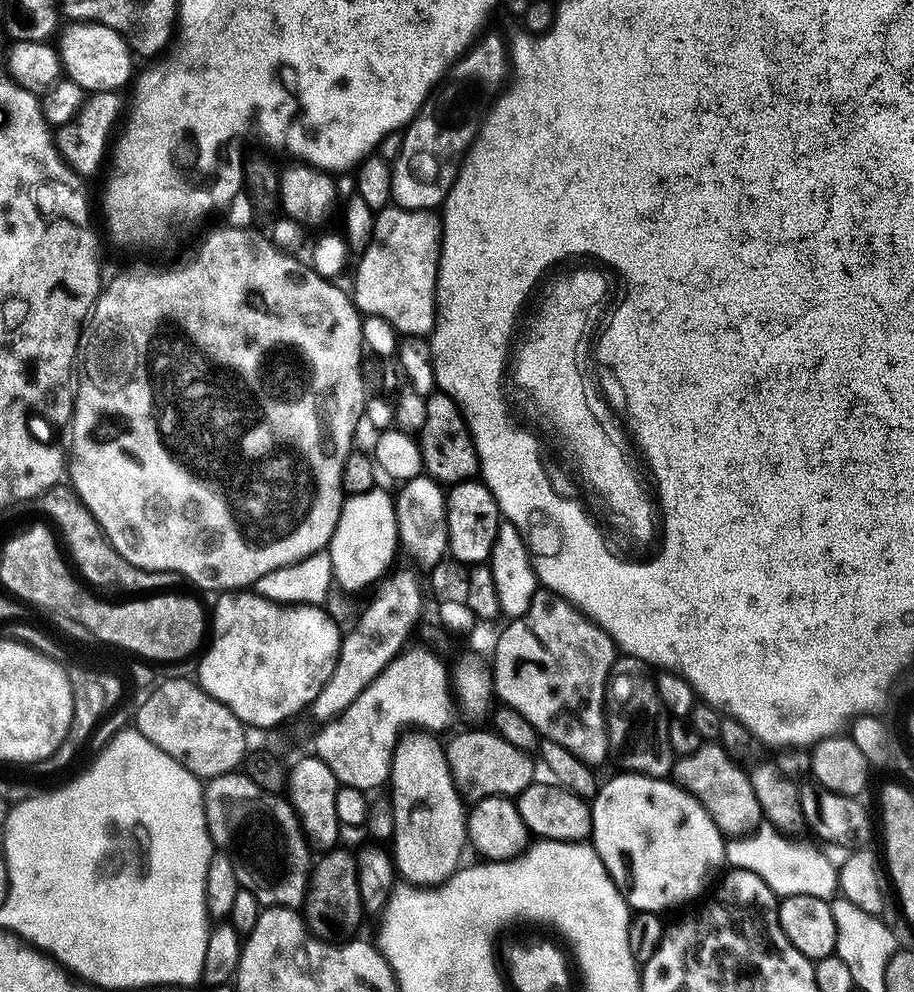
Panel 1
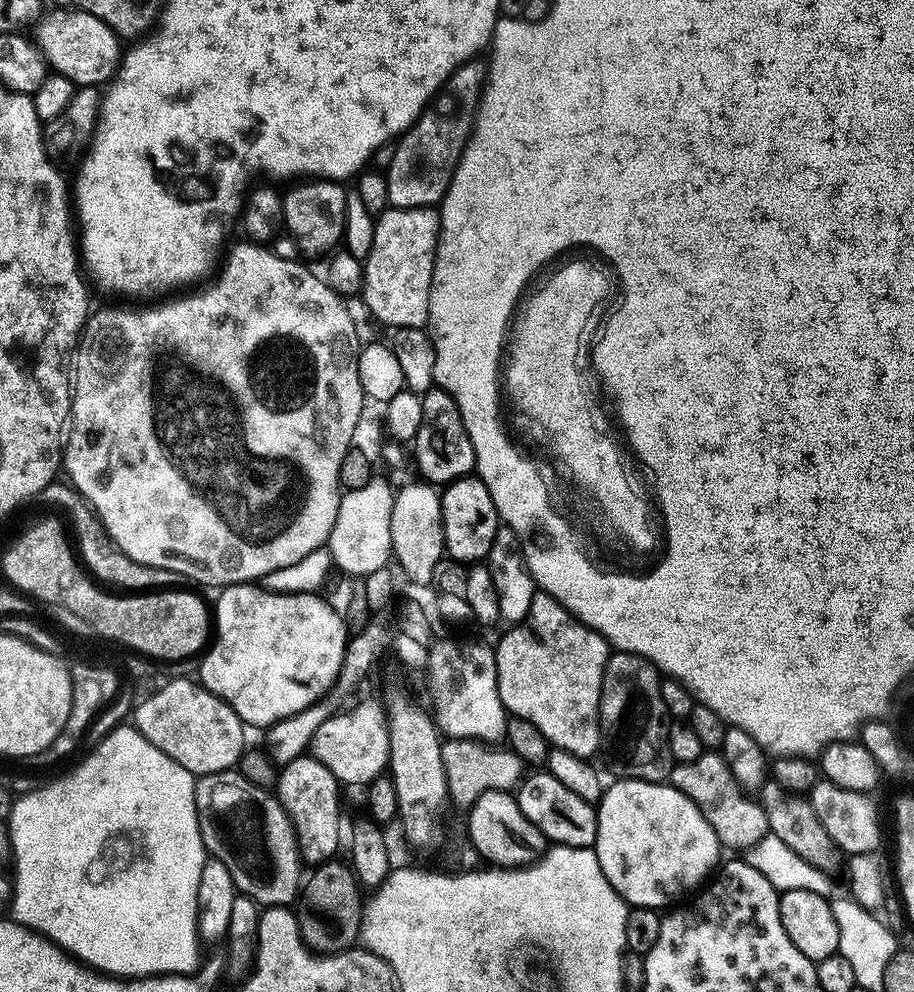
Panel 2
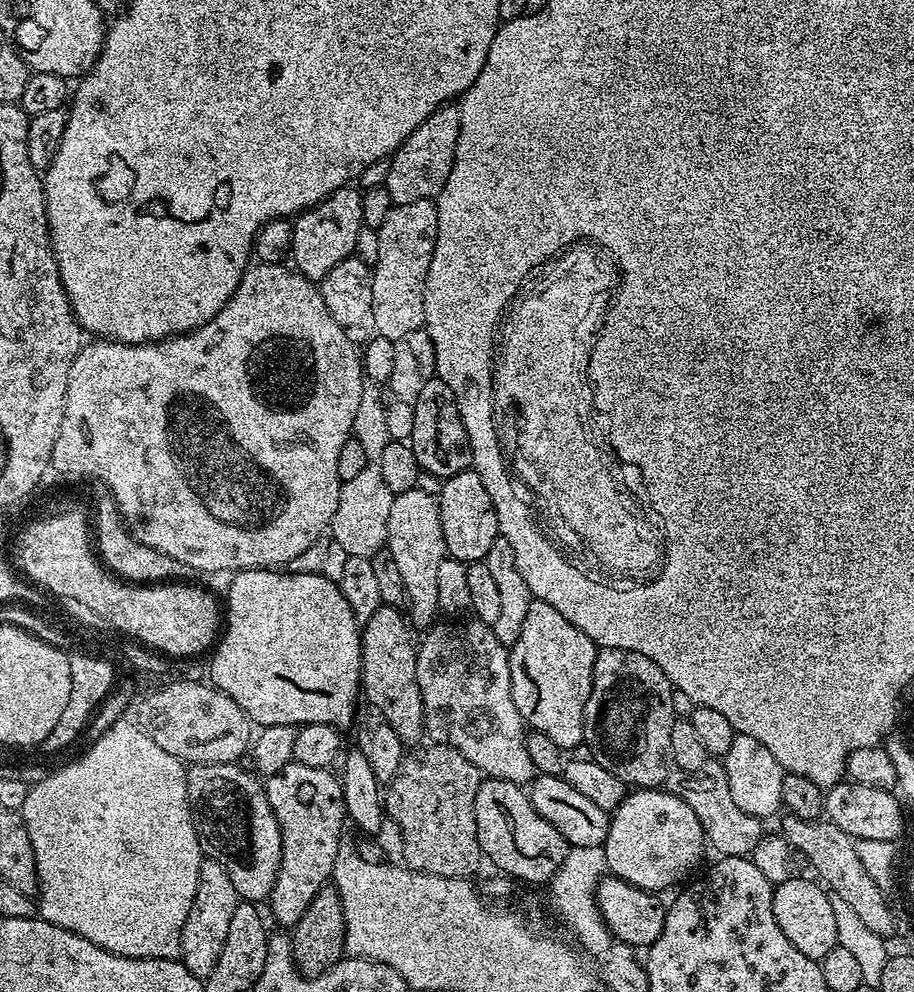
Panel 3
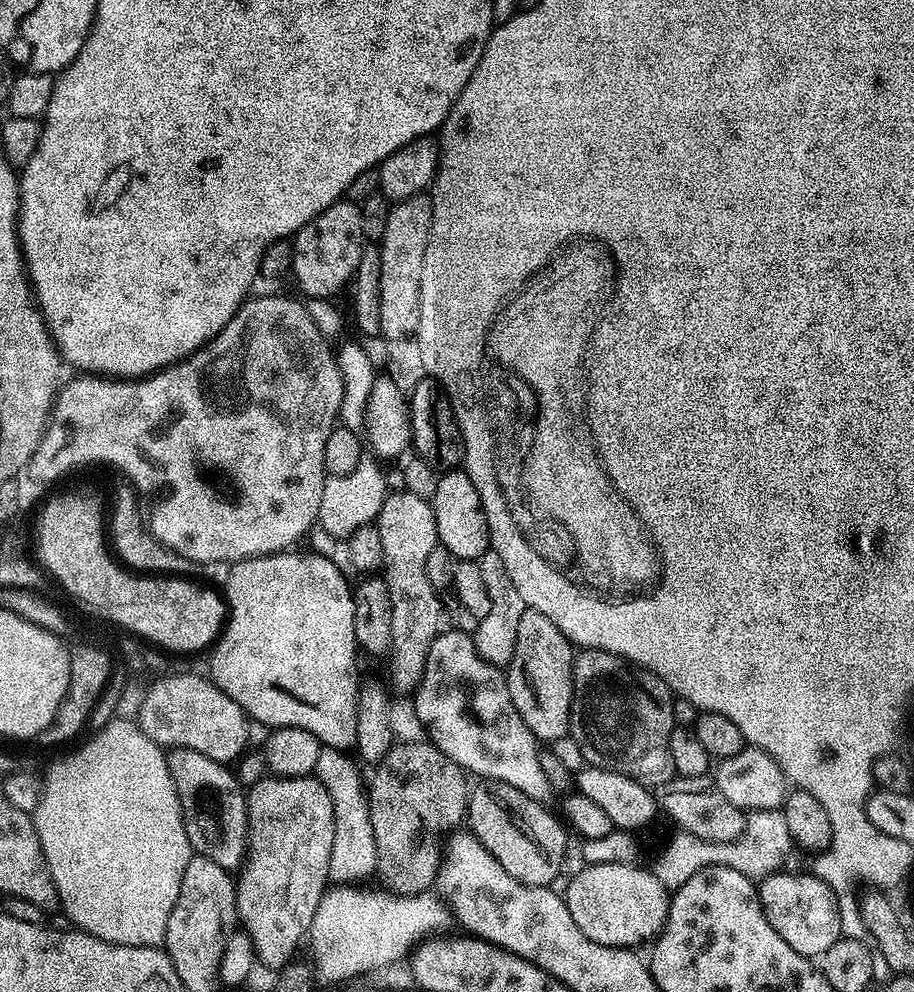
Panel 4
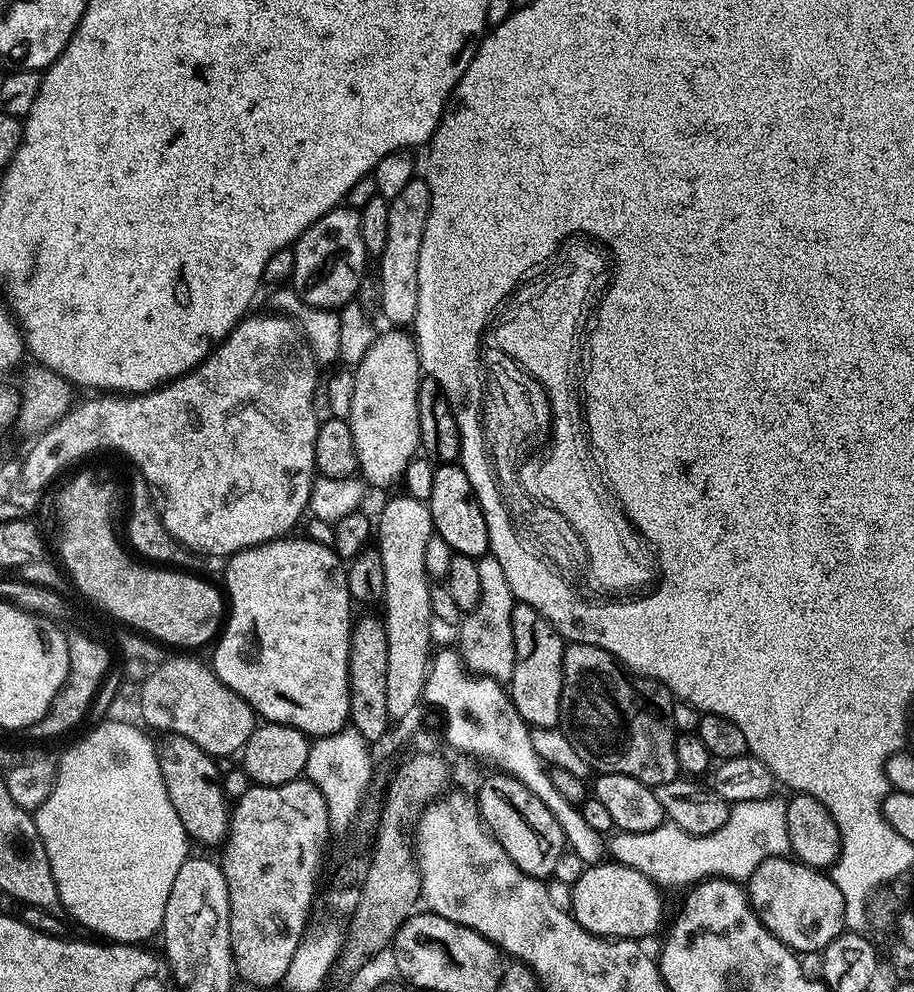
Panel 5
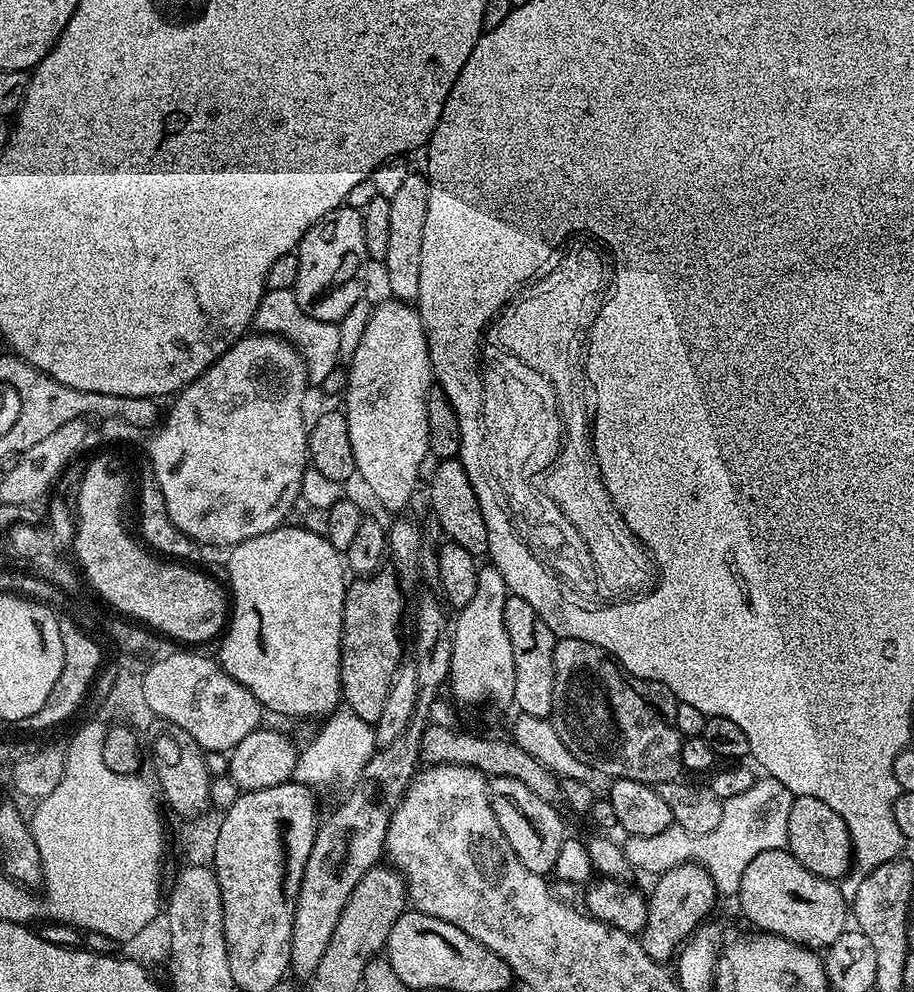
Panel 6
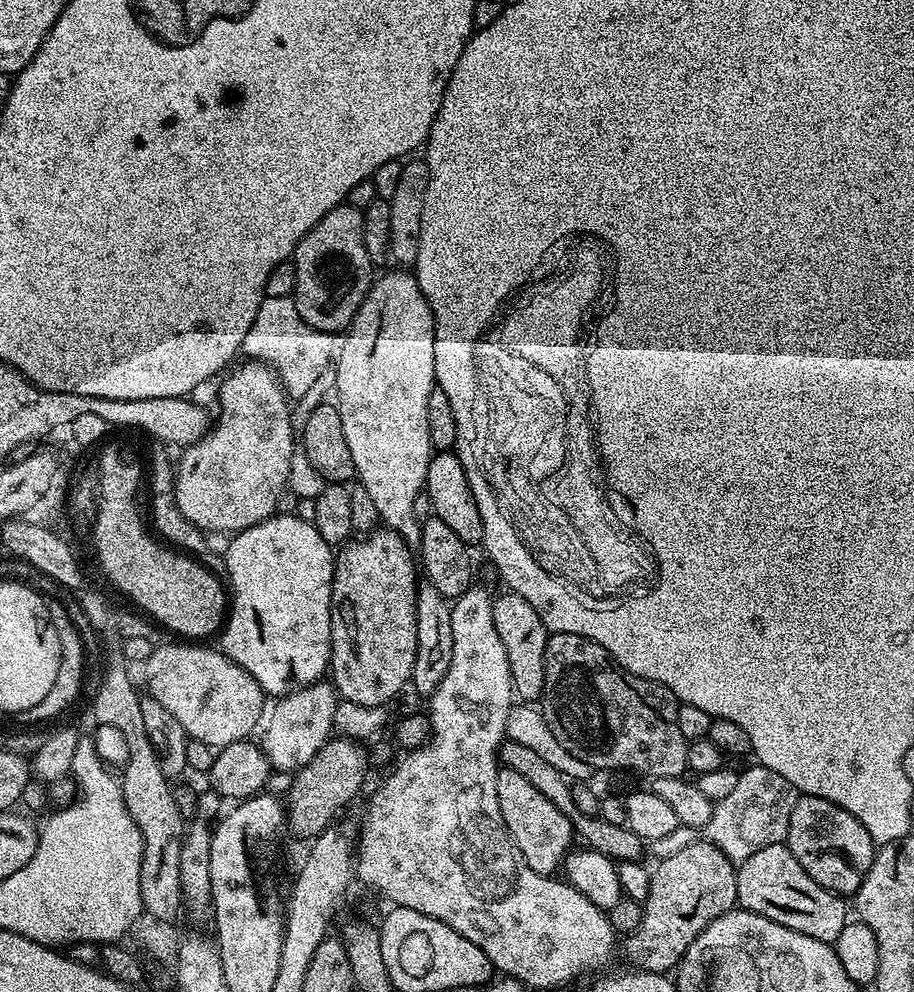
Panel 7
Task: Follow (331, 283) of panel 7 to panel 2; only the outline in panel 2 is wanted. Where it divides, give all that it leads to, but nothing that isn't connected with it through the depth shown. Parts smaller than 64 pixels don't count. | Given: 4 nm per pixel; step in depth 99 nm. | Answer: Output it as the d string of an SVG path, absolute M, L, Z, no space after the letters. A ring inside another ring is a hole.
M316 178L311 182L300 182L292 187L296 186L297 188L283 193L284 226L287 235L292 235L293 242L308 256L320 256L328 251L331 253L337 247L335 244L339 245L345 239L344 227L347 222L345 185L335 180Z

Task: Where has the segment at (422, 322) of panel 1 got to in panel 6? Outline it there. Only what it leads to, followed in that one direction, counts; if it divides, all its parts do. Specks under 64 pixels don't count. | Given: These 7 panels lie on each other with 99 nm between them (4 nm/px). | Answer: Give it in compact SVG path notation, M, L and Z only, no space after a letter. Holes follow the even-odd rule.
M409 171L408 177L390 200L390 239L382 268L388 271L388 288L397 300L412 302L420 295L422 274L422 226L426 226L428 209L428 177Z

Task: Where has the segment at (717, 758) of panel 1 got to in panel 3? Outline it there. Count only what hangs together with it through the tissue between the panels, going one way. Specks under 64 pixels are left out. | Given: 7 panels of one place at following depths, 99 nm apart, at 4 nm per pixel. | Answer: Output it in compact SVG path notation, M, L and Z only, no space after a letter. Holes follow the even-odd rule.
M710 758L706 766L693 772L673 771L666 781L667 791L686 802L694 810L695 817L701 823L704 839L709 849L720 852L721 857L742 856L751 857L760 844L766 829L763 828L761 817L746 814L734 803L730 794L730 782L726 782L726 770L719 759Z

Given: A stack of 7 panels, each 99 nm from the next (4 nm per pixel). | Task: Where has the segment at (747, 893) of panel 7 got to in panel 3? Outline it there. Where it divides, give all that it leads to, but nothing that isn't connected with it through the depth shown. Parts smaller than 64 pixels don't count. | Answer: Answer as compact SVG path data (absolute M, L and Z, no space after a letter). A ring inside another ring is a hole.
M792 874L787 880L777 883L772 889L772 913L782 934L790 938L794 950L819 962L838 946L839 936L830 895L815 879L812 880L803 880L797 874Z

